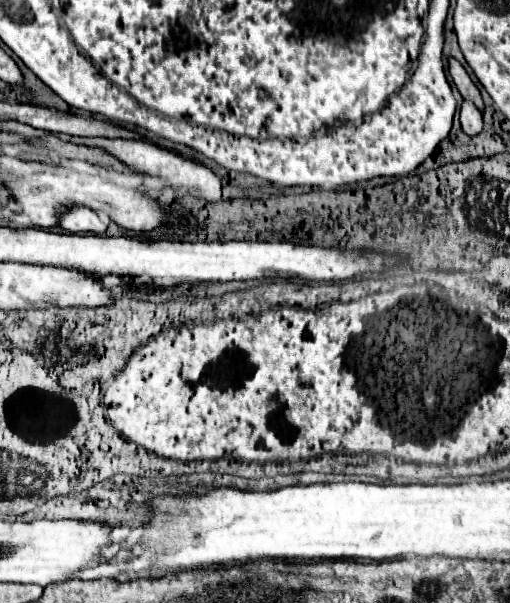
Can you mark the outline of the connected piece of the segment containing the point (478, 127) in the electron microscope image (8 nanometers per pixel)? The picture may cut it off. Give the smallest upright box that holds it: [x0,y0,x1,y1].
[460,102,484,136]

